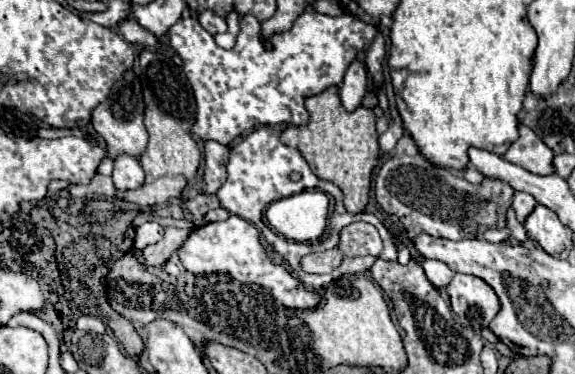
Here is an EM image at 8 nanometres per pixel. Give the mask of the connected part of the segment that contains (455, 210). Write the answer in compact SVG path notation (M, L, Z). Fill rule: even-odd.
M404 135L388 161L382 163L374 193L378 205L392 215L398 215L406 227L408 237L418 233L428 233L432 237L444 237L452 241L476 239L490 227L504 225L504 213L512 203L514 189L500 179L484 179L484 183L474 185L452 169L436 167L428 163L410 135Z

